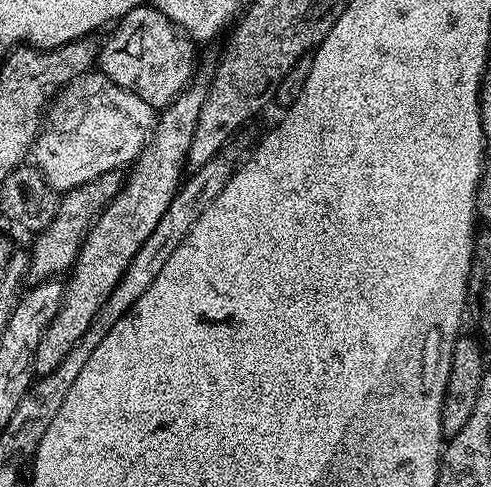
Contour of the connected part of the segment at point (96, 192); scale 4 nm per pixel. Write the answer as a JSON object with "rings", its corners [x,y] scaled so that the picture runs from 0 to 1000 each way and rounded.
{"rings":[[[226,349],[159,386],[136,392],[124,405],[110,452],[71,483],[73,499],[61,507],[63,538],[53,569],[59,581],[96,579],[112,565],[106,563],[112,554],[145,556],[171,489],[179,483],[179,470],[187,466],[196,446],[218,427],[224,411],[240,402],[240,394],[253,384],[253,368],[255,359],[244,349]]]}

